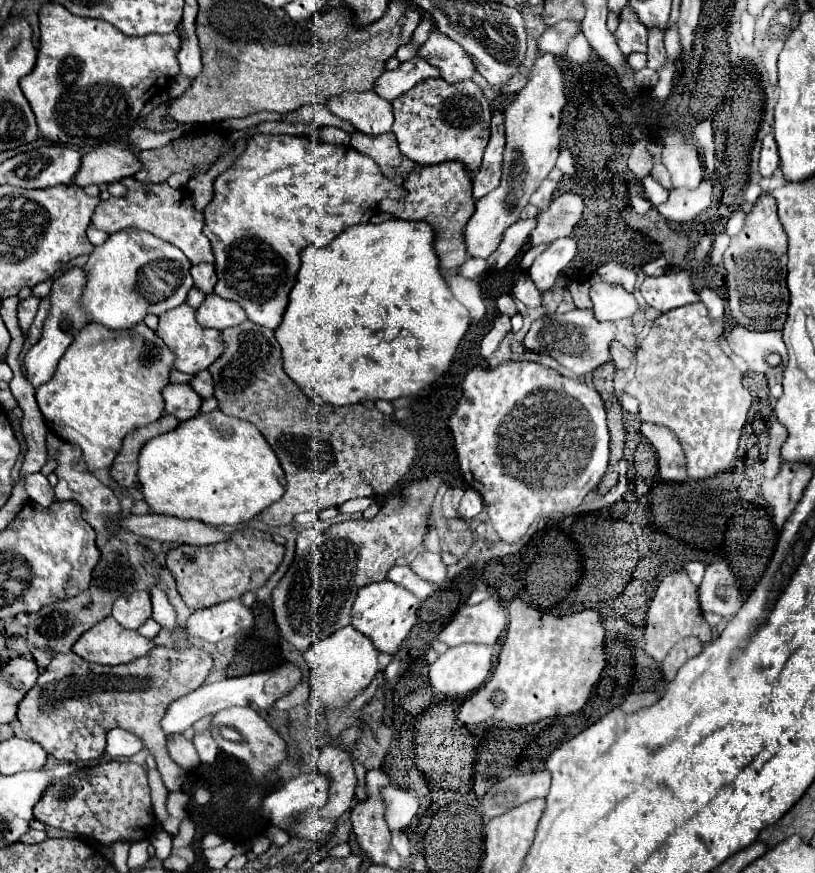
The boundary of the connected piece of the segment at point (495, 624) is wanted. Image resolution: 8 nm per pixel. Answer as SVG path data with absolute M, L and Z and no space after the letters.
M488 598L476 606L462 606L438 638L448 646L458 646L464 642L496 644L506 628L506 622L506 612L500 600Z

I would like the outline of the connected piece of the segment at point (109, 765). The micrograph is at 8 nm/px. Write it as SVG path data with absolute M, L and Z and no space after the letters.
M116 760L114 762L100 762L96 766L84 768L82 772L78 770L70 778L56 780L44 790L40 802L36 802L36 806L34 806L34 818L46 826L74 832L78 836L84 836L84 838L94 840L104 846L114 844L116 840L128 840L128 842L144 840L146 830L152 826L152 820L154 820L146 770L134 762L116 762Z

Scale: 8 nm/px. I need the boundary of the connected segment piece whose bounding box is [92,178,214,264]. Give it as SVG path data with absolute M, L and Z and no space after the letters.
M122 178L120 182L126 186L126 194L122 198L108 198L106 202L98 204L92 216L92 224L96 228L108 234L114 234L124 228L140 228L178 246L192 264L214 262L212 246L208 244L208 238L202 234L202 212L196 210L192 196L184 188L172 188L168 186L168 182L142 184L134 178Z

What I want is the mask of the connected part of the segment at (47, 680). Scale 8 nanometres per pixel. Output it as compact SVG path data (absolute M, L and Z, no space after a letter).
M154 646L148 656L120 666L90 664L74 652L56 654L36 686L18 704L18 720L24 734L60 762L100 760L106 748L106 734L112 728L122 728L138 736L144 748L150 750L166 788L180 790L184 770L168 756L160 720L174 700L204 684L212 666L212 656L200 646L184 650Z

